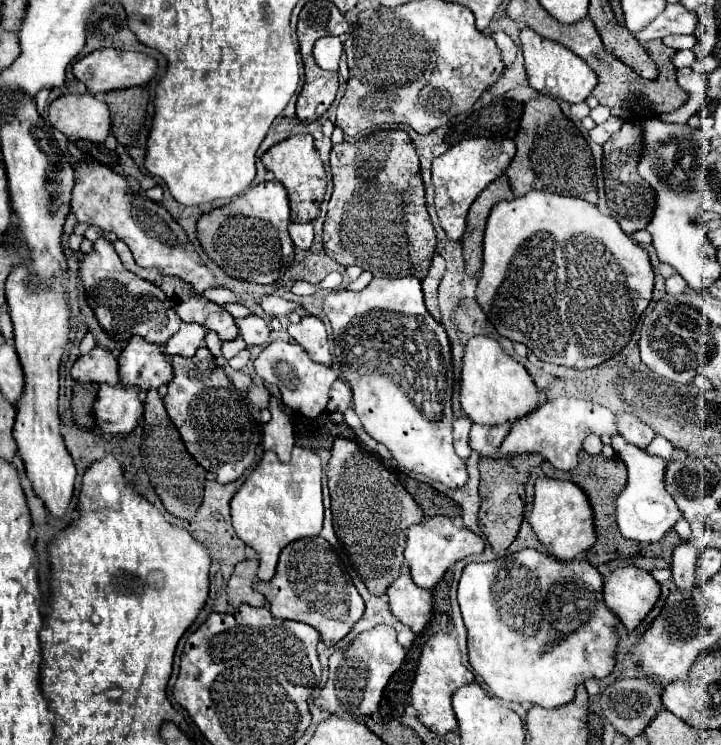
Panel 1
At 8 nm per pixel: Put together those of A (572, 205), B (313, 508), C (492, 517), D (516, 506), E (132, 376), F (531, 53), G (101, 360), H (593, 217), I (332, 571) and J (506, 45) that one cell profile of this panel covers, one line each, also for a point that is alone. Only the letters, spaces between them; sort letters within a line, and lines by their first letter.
A H
B
C D
E
F
G
I
J

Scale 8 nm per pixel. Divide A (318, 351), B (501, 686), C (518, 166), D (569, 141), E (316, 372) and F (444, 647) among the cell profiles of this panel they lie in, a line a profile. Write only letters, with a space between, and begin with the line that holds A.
A
B
C D
E
F

